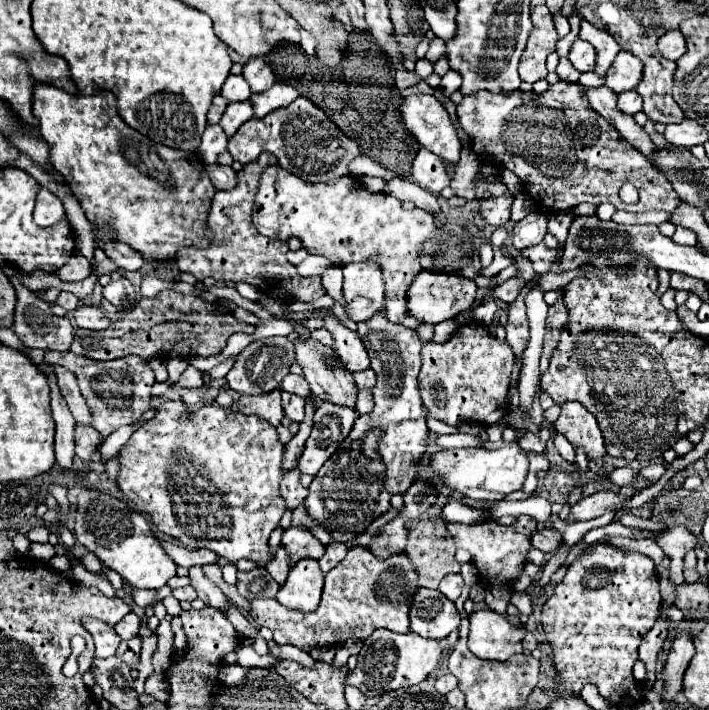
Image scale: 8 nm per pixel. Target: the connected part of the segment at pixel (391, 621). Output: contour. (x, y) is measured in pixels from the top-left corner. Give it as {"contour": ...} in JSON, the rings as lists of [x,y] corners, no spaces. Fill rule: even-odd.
{"contour":[[[350,549],[344,561],[326,575],[320,607],[314,613],[302,613],[280,605],[276,599],[254,599],[248,617],[256,627],[268,627],[274,633],[278,645],[290,643],[302,651],[310,651],[320,645],[320,635],[324,631],[344,633],[344,631],[368,631],[390,629],[394,633],[410,631],[410,603],[418,589],[418,573],[406,555],[392,555],[382,561],[374,557],[368,549]]]}

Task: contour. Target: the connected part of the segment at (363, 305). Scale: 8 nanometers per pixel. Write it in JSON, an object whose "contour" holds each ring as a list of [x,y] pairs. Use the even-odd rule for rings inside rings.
{"contour":[[[376,263],[344,265],[344,287],[348,319],[360,323],[384,309],[384,281]]]}

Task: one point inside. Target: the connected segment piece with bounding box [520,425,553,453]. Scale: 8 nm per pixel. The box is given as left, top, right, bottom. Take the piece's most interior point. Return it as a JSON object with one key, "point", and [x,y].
{"point":[531,442]}

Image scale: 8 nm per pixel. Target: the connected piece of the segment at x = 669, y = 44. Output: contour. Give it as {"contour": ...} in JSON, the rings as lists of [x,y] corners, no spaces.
{"contour":[[[666,31],[660,39],[658,39],[658,49],[660,53],[670,59],[670,61],[678,61],[684,51],[686,51],[686,41],[684,35],[680,31]]]}

